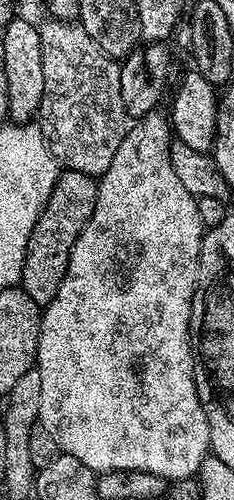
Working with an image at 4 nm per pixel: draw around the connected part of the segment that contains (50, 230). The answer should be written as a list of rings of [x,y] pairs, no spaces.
[[[71,169],[60,172],[53,187],[53,195],[49,195],[33,227],[33,235],[29,235],[23,260],[21,287],[29,295],[29,299],[33,299],[33,303],[46,307],[57,295],[57,287],[61,287],[61,279],[65,279],[65,271],[69,267],[69,255],[73,251],[73,243],[77,243],[77,235],[81,235],[85,223],[93,215],[98,190],[96,178],[89,174]]]

